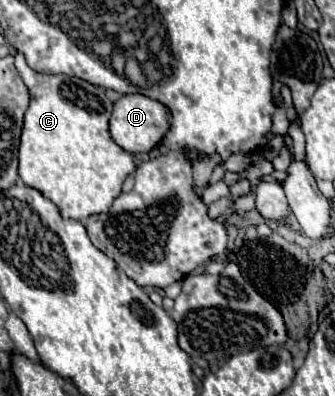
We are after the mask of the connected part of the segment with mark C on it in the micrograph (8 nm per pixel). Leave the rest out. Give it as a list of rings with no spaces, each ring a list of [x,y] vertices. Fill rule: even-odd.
[[[20,52],[16,54],[16,68],[30,90],[30,106],[24,114],[24,126],[18,146],[18,174],[22,182],[30,188],[36,188],[44,198],[52,200],[60,208],[62,218],[82,220],[92,214],[110,210],[114,198],[122,192],[124,178],[136,170],[132,154],[122,150],[110,138],[108,120],[112,112],[112,102],[104,96],[102,88],[94,92],[94,84],[86,80],[70,78],[66,74],[40,74],[32,70]]]

